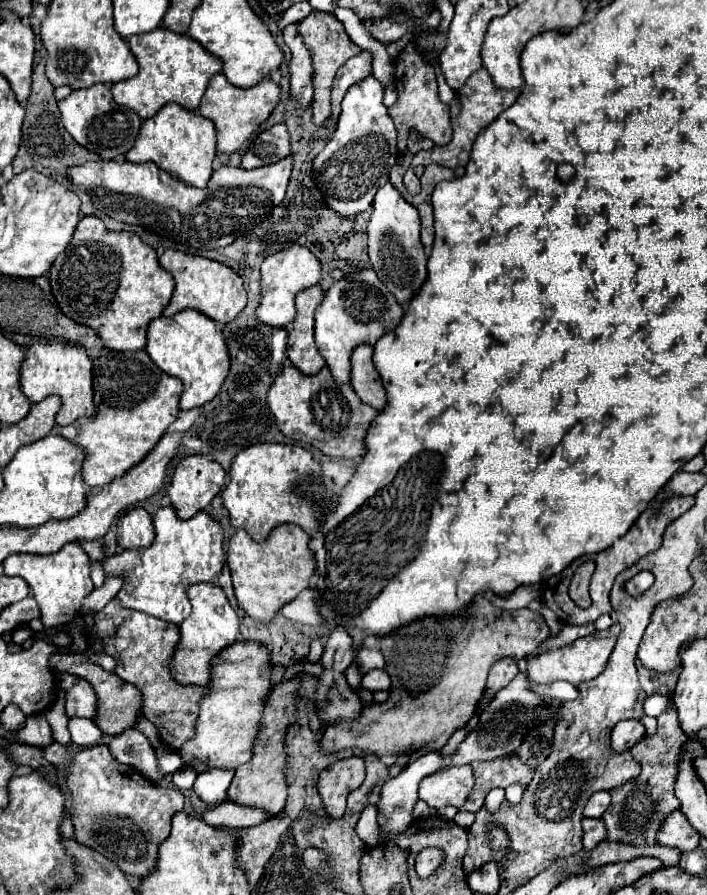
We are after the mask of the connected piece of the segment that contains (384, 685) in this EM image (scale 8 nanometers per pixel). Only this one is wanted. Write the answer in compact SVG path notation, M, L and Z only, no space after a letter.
M371 670L363 676L361 680L361 688L369 690L369 684L371 684L371 692L379 692L379 690L389 690L389 674L385 670Z

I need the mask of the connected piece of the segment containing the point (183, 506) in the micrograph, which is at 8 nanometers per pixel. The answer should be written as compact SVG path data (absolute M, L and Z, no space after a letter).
M185 456L173 474L167 496L181 520L193 518L197 512L205 510L211 500L225 486L227 472L219 462L205 456Z

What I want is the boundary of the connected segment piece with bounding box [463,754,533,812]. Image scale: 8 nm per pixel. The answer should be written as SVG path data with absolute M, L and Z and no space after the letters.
M507 754L507 756L495 758L487 766L485 766L485 762L473 762L471 766L475 772L475 786L463 806L463 810L469 810L469 812L477 812L479 808L475 808L475 806L483 806L485 796L493 788L507 788L511 784L521 784L523 788L527 788L527 784L533 778L533 770L529 766L525 766L517 758L517 754Z

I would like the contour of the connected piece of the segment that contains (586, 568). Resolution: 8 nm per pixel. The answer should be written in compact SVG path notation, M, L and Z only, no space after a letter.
M587 560L583 562L577 570L575 570L575 576L573 576L573 600L577 606L581 608L587 608L591 604L591 598L589 598L589 580L593 576L593 570L595 570L595 562L593 560Z

